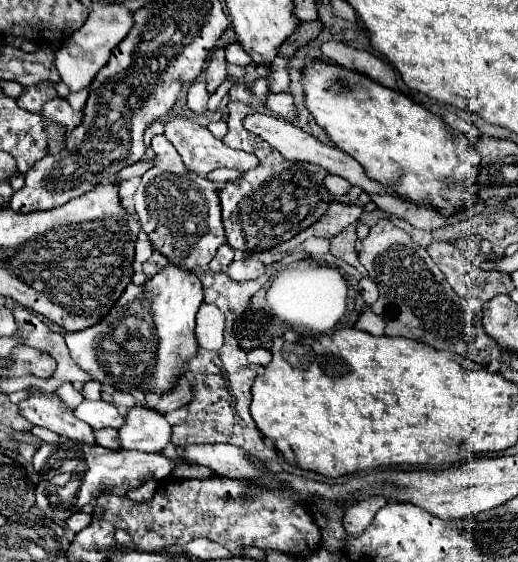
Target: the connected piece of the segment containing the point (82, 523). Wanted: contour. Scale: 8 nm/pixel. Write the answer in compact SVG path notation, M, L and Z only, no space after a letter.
M77 511L75 515L71 515L69 519L67 519L67 525L71 527L71 531L73 533L79 533L83 527L87 527L91 523L91 515L89 513L85 513L85 511Z

